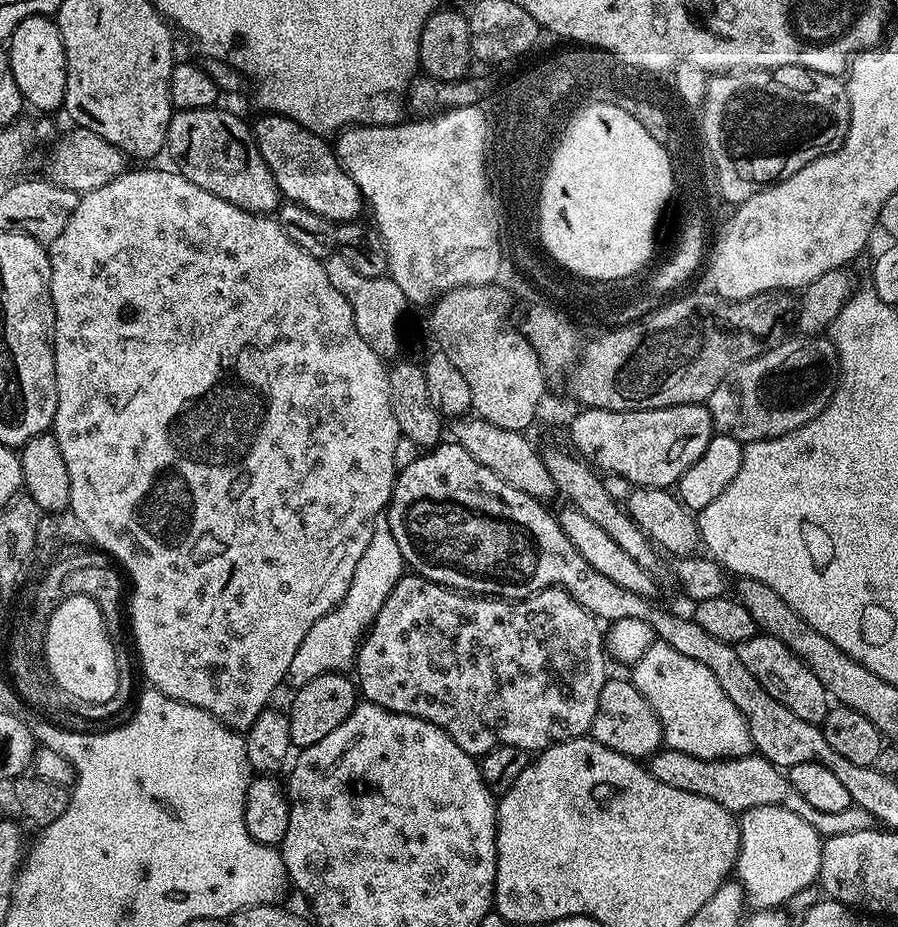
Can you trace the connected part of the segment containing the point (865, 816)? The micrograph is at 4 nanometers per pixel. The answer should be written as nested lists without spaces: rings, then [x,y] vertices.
[[[664,746],[654,755],[647,757],[648,772],[658,782],[666,782],[666,786],[674,786],[674,790],[686,790],[690,794],[702,794],[702,798],[710,798],[710,802],[718,802],[728,812],[739,814],[754,806],[782,806],[798,818],[806,818],[810,826],[821,838],[834,834],[855,834],[857,830],[873,827],[874,819],[866,810],[850,807],[837,810],[836,813],[818,810],[810,806],[798,790],[788,780],[788,773],[783,768],[772,764],[765,756],[753,754],[729,760],[703,760],[694,758],[694,754],[682,754],[682,750]]]

